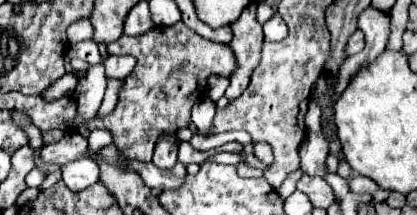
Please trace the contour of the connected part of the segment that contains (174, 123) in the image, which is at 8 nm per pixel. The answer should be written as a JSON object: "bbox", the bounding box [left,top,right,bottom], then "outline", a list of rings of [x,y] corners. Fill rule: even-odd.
{"bbox":[88,21,236,161],"outline":[[[182,21],[170,27],[154,27],[146,35],[127,36],[123,34],[117,41],[107,46],[109,55],[131,55],[137,59],[134,71],[124,79],[118,103],[114,111],[106,117],[96,115],[94,123],[88,125],[88,129],[108,129],[112,133],[112,143],[122,153],[122,159],[128,161],[152,161],[152,151],[156,145],[156,139],[160,133],[176,133],[180,127],[188,127],[190,121],[190,109],[196,103],[196,99],[204,93],[208,77],[210,75],[224,75],[230,77],[236,71],[236,57],[232,53],[232,47],[226,43],[214,43],[192,29],[188,29]]]}

